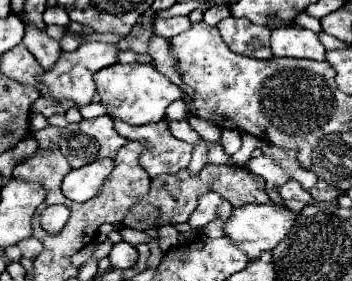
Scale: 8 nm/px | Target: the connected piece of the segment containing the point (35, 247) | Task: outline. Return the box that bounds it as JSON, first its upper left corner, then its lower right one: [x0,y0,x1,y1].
[17,236,43,258]

